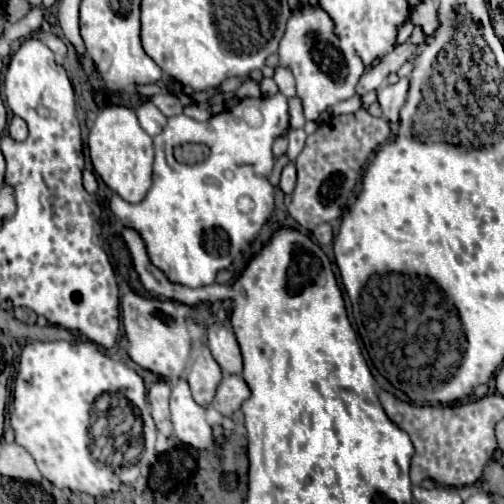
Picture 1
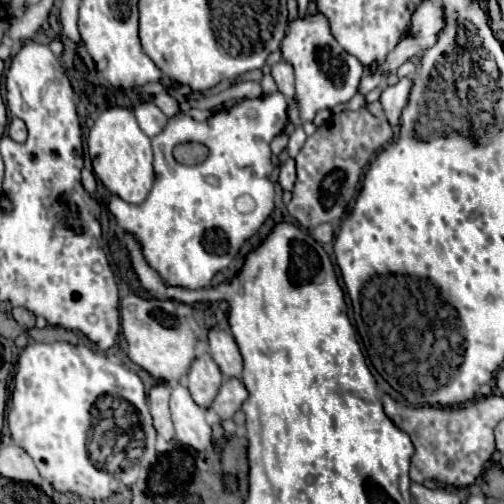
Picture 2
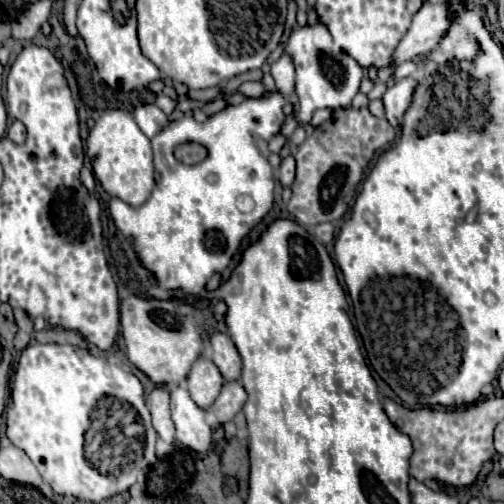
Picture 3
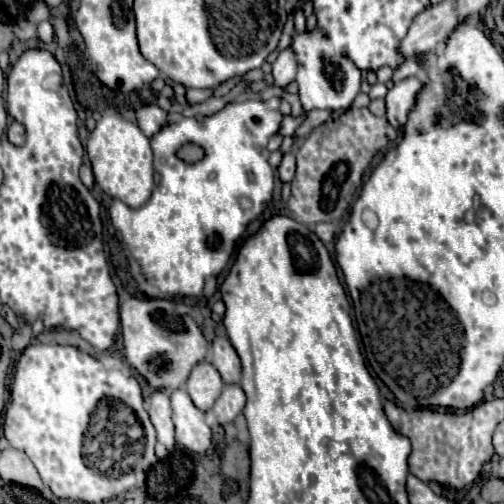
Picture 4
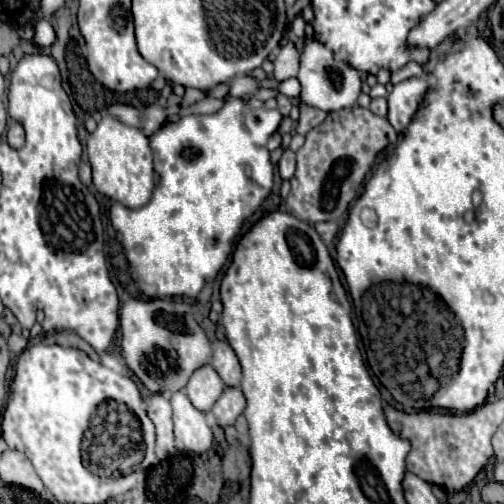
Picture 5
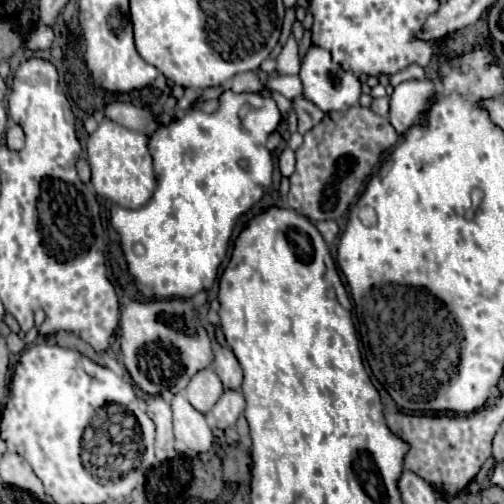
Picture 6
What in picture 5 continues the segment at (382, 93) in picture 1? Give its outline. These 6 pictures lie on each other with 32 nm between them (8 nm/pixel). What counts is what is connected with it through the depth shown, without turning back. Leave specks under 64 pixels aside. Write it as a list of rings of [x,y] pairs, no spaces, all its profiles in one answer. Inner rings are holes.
[[[410,78],[394,86],[388,96],[388,120],[398,132],[406,130],[406,126],[412,122],[428,90],[430,84],[422,78]]]

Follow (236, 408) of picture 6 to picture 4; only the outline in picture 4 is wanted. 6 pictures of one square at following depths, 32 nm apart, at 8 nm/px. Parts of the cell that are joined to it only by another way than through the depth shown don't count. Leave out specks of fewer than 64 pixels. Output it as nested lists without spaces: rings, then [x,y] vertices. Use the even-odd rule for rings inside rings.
[[[226,384],[220,398],[216,400],[212,412],[216,414],[218,422],[222,426],[234,422],[234,418],[244,410],[244,404],[246,404],[246,394],[240,386],[236,384]]]

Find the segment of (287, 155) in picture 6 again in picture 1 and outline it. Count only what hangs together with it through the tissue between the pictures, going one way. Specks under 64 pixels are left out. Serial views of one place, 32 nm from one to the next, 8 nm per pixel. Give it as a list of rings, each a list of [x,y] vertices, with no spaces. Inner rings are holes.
[[[288,162],[280,176],[280,188],[284,194],[292,194],[294,184],[296,184],[296,168],[294,168],[294,162]]]

